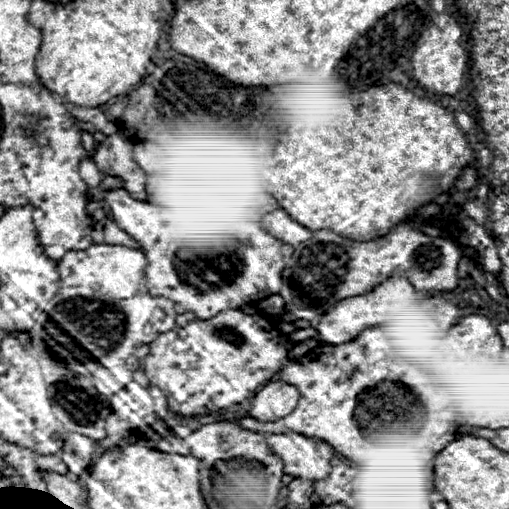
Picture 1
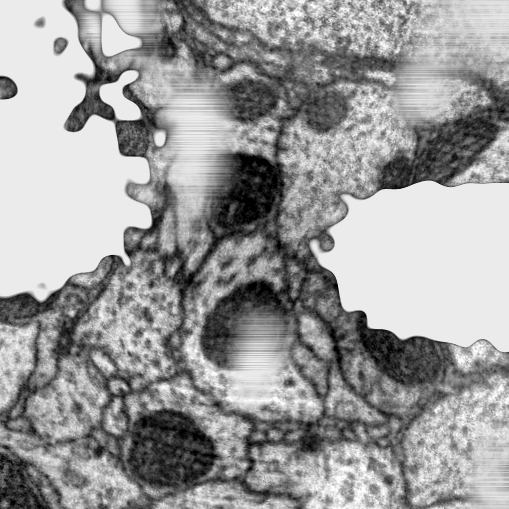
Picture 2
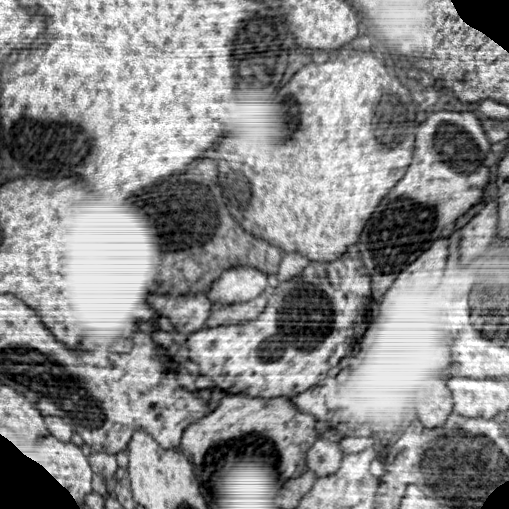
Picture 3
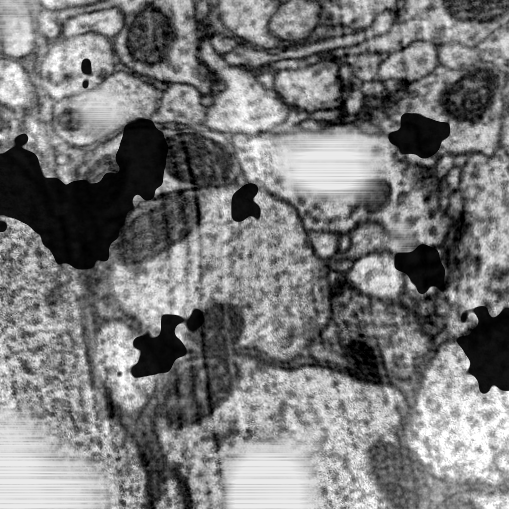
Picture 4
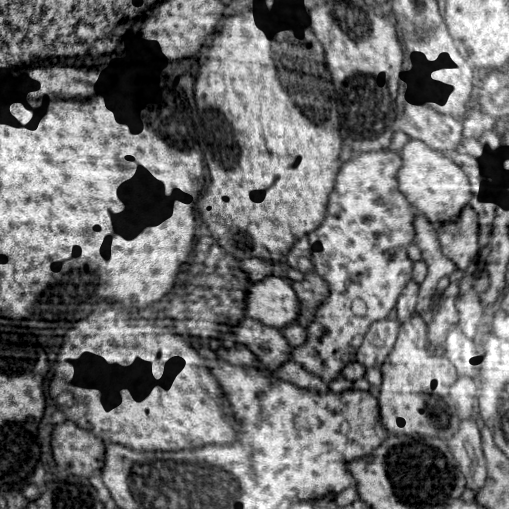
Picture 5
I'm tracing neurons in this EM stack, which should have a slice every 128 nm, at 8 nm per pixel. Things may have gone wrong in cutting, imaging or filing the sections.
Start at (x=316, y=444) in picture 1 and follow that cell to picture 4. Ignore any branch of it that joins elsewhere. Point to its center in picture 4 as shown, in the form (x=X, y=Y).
(x=246, y=7)

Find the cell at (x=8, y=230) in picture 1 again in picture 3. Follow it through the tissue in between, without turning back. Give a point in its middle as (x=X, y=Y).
(x=165, y=487)

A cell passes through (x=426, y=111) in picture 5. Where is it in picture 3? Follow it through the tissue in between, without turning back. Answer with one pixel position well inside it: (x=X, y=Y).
(x=481, y=232)

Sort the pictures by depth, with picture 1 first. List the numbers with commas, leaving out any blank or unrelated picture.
1, 2, 3, 4, 5

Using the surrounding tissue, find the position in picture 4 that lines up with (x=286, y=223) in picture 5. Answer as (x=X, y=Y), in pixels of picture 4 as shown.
(x=297, y=250)

